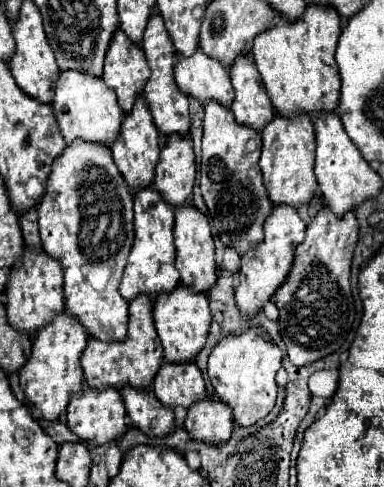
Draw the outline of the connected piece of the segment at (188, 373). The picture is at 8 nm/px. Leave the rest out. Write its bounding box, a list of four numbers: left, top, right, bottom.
[153,363,205,409]

